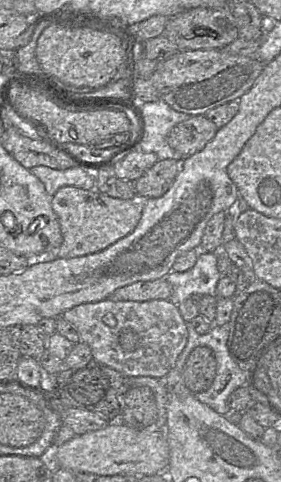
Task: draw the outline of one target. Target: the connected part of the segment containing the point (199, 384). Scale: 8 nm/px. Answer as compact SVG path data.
M206 346L195 347L182 369L184 382L192 394L206 391L213 383L217 363L213 351Z

